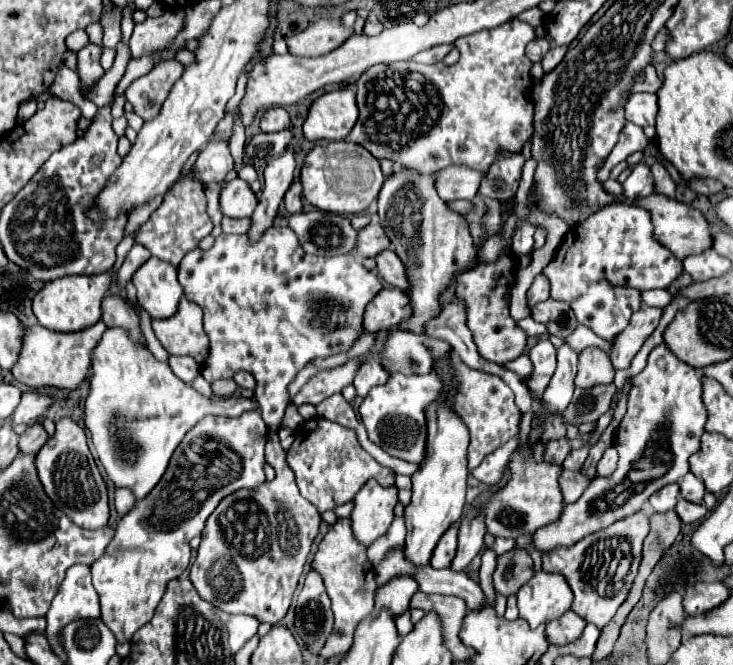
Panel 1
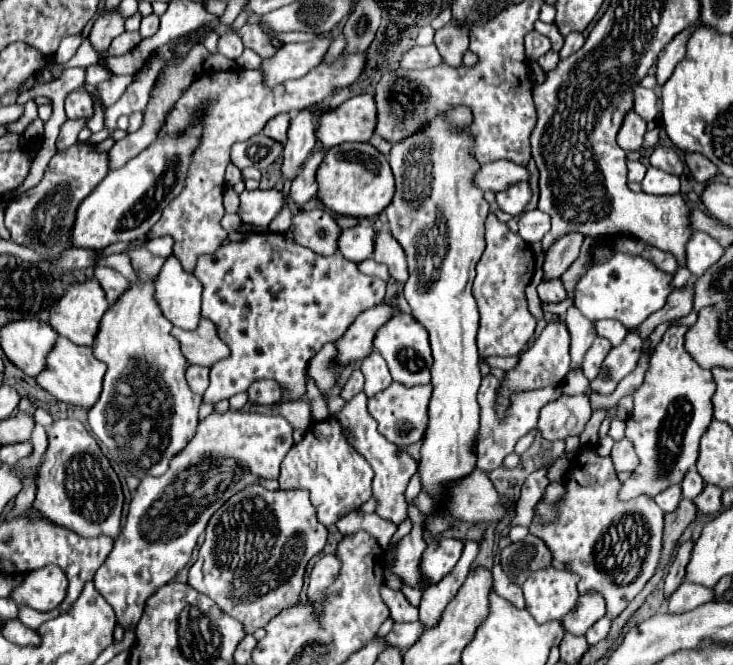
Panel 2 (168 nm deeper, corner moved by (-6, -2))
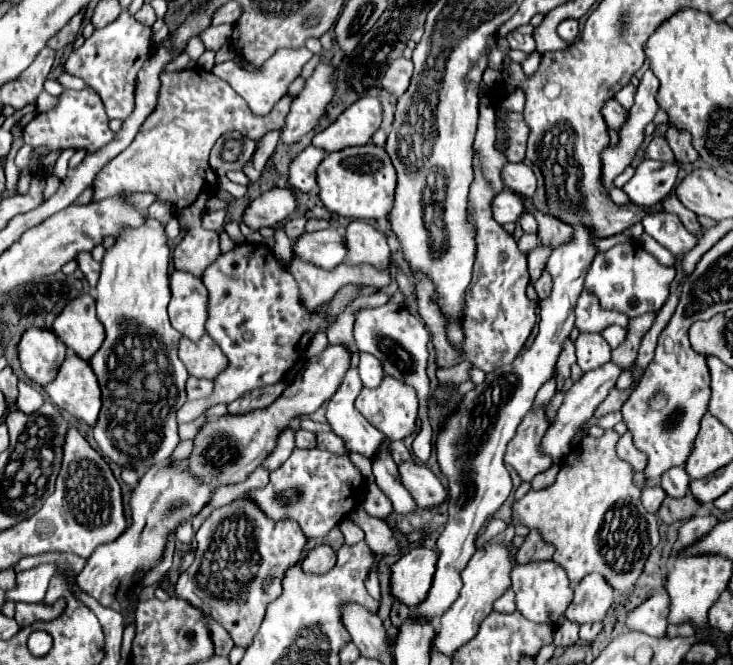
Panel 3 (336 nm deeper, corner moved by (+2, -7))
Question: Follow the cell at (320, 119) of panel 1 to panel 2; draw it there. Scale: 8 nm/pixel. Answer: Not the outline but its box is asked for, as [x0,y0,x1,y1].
[316,94,376,150]

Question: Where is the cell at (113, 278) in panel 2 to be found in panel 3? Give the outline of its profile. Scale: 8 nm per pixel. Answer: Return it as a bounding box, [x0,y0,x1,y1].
[76,251,100,295]

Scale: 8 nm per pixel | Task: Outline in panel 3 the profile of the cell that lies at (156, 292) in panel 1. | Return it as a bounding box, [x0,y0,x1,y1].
[168,271,208,341]

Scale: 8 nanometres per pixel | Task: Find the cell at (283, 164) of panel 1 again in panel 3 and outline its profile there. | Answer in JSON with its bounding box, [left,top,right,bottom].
[282,59,334,143]

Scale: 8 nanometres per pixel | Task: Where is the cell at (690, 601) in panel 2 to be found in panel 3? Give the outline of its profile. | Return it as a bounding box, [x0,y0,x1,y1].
[626,591,668,637]

